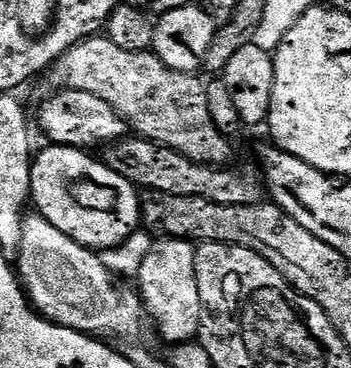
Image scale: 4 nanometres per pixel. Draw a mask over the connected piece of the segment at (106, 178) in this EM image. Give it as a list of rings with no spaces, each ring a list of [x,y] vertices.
[[[45,145],[38,155],[36,152],[31,203],[59,233],[67,233],[76,243],[90,249],[119,247],[142,226],[143,199],[131,181],[89,155],[76,147],[56,145]]]

